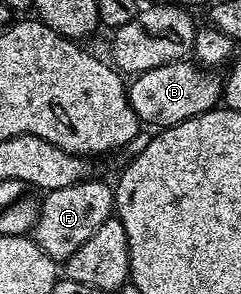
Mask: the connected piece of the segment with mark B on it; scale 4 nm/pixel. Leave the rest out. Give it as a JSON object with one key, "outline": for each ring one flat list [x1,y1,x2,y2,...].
{"outline":[[187,58,145,70,127,84,129,106,133,106,133,114,137,114,140,125,152,124,155,130,172,128,197,114,205,114,223,100,225,80,219,74]]}

